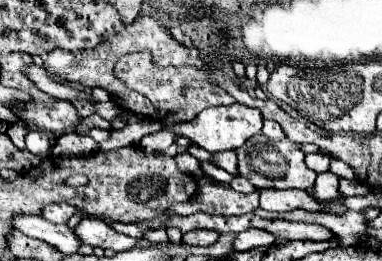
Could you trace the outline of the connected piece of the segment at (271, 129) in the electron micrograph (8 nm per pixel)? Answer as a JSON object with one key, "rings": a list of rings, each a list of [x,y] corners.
{"rings":[[[264,120],[262,134],[264,134],[264,136],[268,136],[268,138],[274,138],[274,140],[278,140],[278,138],[284,138],[284,136],[286,136],[286,134],[284,134],[284,130],[282,130],[282,126],[280,126],[278,122],[272,122],[272,120]]]}

